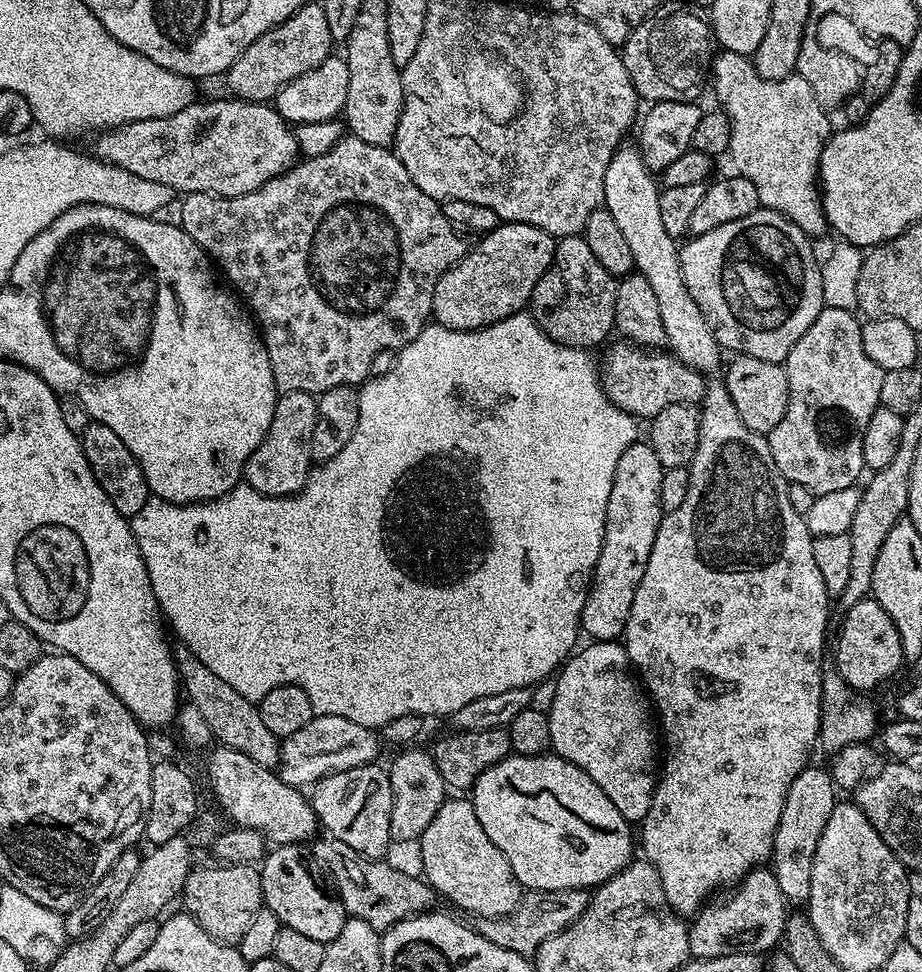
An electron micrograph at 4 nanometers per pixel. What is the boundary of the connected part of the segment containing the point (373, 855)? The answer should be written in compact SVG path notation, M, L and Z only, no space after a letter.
M379 763L367 764L354 770L342 770L322 778L311 785L310 799L319 827L338 842L346 842L368 860L384 860L388 844L393 843L390 834L390 810L392 787L387 771Z

